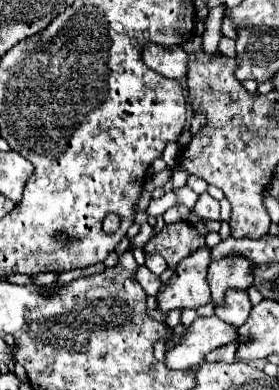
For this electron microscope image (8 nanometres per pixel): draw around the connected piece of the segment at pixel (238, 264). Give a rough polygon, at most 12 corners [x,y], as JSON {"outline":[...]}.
{"outline":[[224,257],[208,267],[214,307],[228,289],[252,285],[252,263]]}

